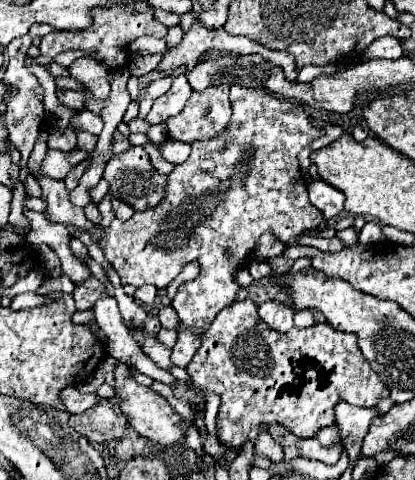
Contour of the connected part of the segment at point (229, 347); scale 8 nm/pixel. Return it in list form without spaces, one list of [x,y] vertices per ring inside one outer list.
[[[252,299],[234,301],[230,307],[222,309],[212,325],[200,335],[202,345],[198,347],[194,359],[188,363],[186,371],[190,383],[196,389],[212,391],[220,397],[220,411],[216,417],[218,441],[230,447],[240,447],[250,429],[258,423],[282,423],[298,437],[312,437],[320,427],[334,425],[334,405],[344,399],[358,407],[376,407],[382,399],[390,395],[388,387],[370,369],[362,351],[358,349],[356,335],[334,331],[328,323],[312,325],[308,329],[292,327],[288,333],[278,333],[266,327],[258,317],[258,307]]]

